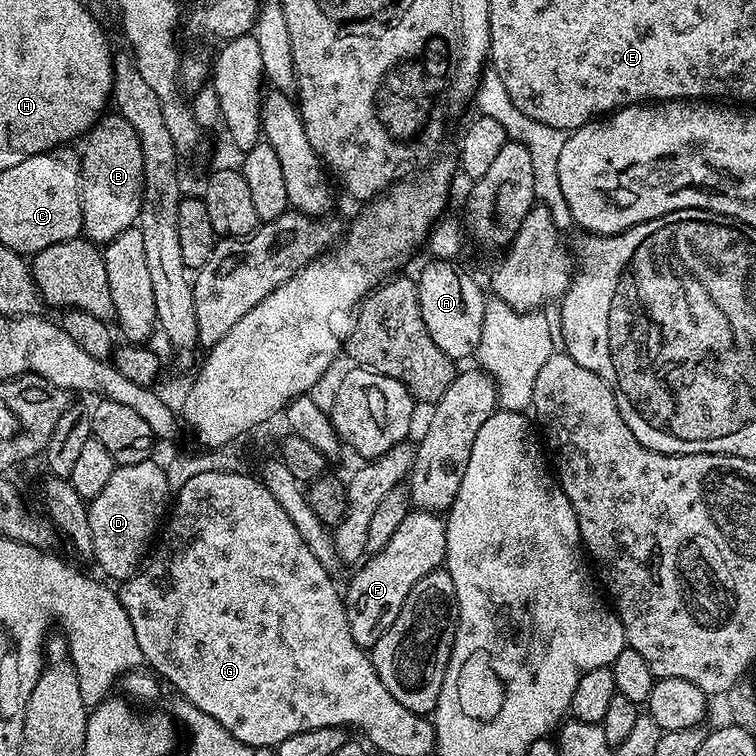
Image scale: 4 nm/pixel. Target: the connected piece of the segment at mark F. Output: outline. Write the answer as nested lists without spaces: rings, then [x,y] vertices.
[[[413,510],[406,518],[402,518],[402,526],[398,526],[398,530],[394,530],[394,538],[390,538],[390,542],[386,542],[386,546],[382,546],[382,550],[371,553],[359,565],[355,569],[357,572],[353,574],[352,581],[348,584],[348,589],[346,587],[343,589],[344,609],[346,618],[350,622],[350,634],[354,638],[354,642],[358,642],[360,648],[371,649],[372,645],[378,642],[378,638],[382,638],[382,634],[386,634],[386,630],[390,630],[390,626],[394,626],[394,618],[398,618],[398,614],[402,610],[402,602],[406,602],[406,594],[410,594],[414,582],[418,582],[418,578],[441,567],[445,563],[447,555],[446,520],[443,515]]]

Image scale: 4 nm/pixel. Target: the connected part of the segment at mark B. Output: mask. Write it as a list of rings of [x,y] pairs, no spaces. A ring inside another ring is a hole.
[[[119,114],[108,115],[101,115],[100,119],[92,125],[83,141],[85,144],[80,157],[80,173],[84,179],[84,189],[82,190],[83,235],[97,246],[109,244],[114,237],[122,234],[122,230],[133,227],[137,223],[143,202],[142,143],[126,118]]]

